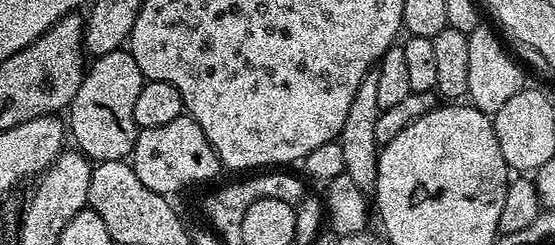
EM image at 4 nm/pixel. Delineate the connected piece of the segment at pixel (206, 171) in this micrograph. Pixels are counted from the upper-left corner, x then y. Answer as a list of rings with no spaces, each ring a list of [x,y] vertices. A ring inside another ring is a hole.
[[[187,115],[173,119],[163,127],[139,130],[130,164],[138,179],[142,179],[142,183],[146,183],[150,191],[165,195],[180,193],[187,185],[196,185],[199,181],[212,181],[222,173],[218,155],[212,150],[212,144],[206,139],[202,127]]]

